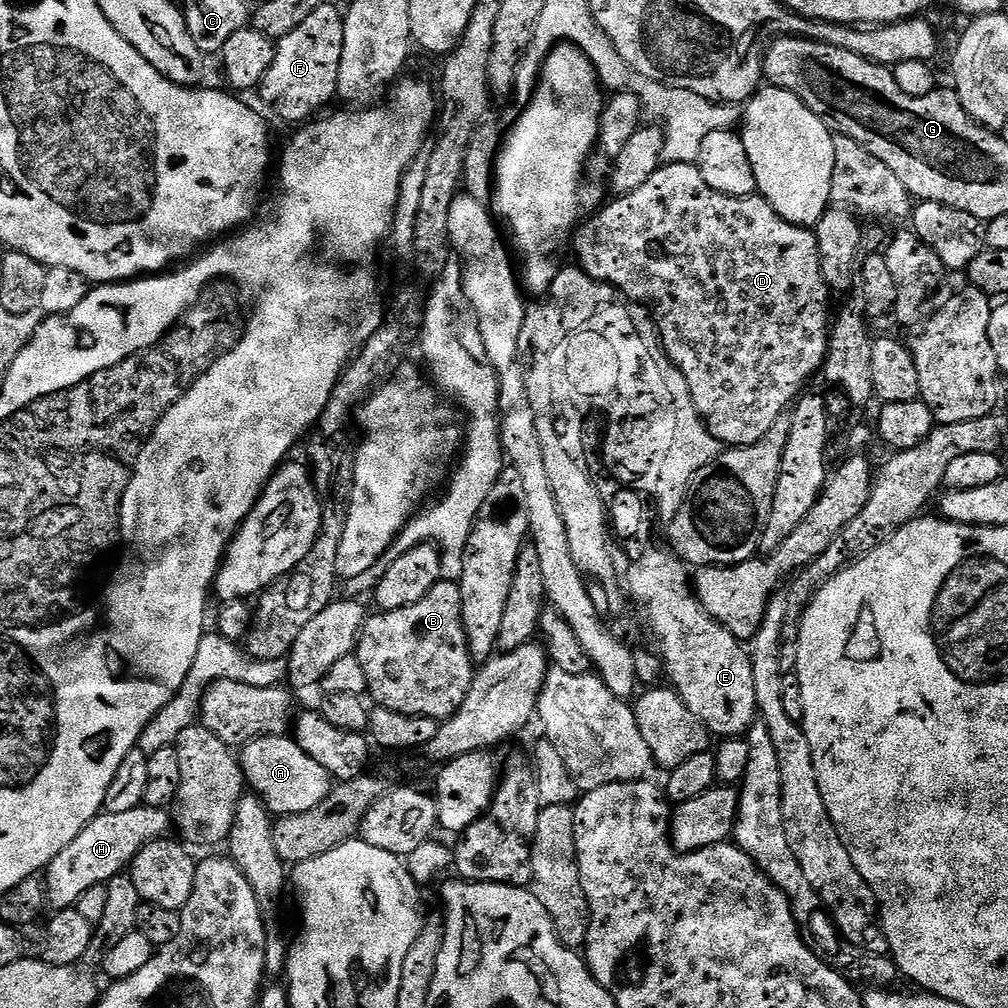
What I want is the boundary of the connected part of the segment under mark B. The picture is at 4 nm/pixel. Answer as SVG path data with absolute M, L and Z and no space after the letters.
M442 578L430 590L430 594L426 594L426 598L418 598L414 606L402 606L402 610L393 612L377 611L375 615L369 615L365 619L354 653L366 674L367 695L370 700L372 696L371 703L398 714L425 716L441 722L448 720L460 709L462 702L466 702L466 694L470 694L474 675L474 661L468 652L462 626L462 594L459 583Z

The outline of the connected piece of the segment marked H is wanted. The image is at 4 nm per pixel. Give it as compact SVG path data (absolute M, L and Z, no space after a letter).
M141 806L126 810L126 814L101 811L48 864L46 869L46 900L53 909L71 908L90 890L90 886L107 884L131 865L135 856L150 843L165 839L170 832L170 816L165 809Z

